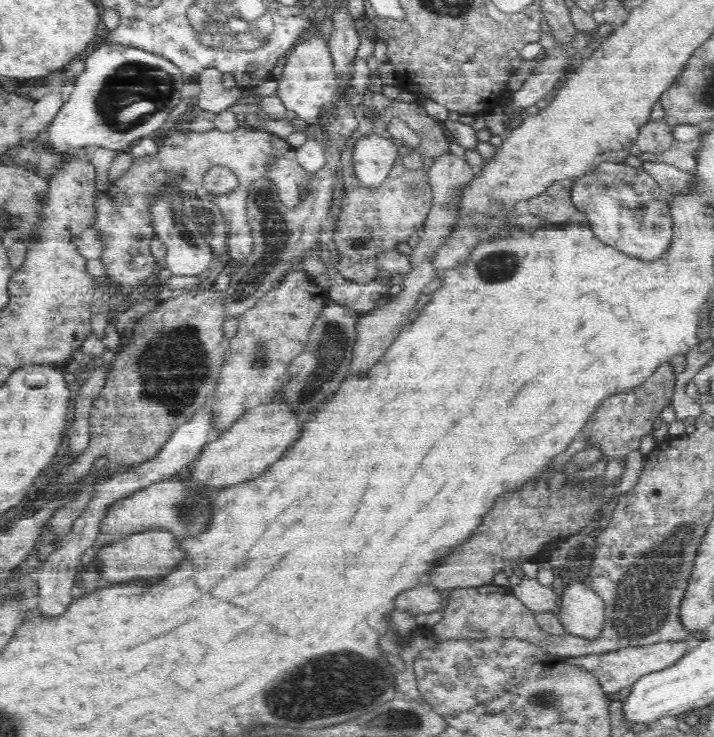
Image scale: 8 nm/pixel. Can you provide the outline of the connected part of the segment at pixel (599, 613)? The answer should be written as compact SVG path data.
M570 580L560 599L557 612L566 632L588 640L600 636L604 628L605 606L583 580Z

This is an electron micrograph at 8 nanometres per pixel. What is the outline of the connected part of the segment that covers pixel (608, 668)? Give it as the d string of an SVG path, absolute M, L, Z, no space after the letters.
M683 640L660 641L656 644L644 645L643 647L626 647L600 654L588 654L572 658L572 662L580 667L596 672L600 676L599 683L605 693L615 693L621 688L631 687L641 676L664 670L676 664L691 649L690 644Z

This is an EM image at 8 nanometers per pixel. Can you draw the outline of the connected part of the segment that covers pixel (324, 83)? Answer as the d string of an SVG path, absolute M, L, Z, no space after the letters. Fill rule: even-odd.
M317 32L312 38L304 38L292 48L287 56L282 77L278 80L277 95L282 104L298 116L298 124L318 126L322 106L334 101L338 94L338 84L335 75L333 58L322 34Z

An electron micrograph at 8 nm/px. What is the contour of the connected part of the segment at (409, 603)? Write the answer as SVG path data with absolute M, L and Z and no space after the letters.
M430 583L418 585L396 596L395 608L407 611L414 618L419 614L434 612L442 608L446 600L446 598L442 598L440 591Z

